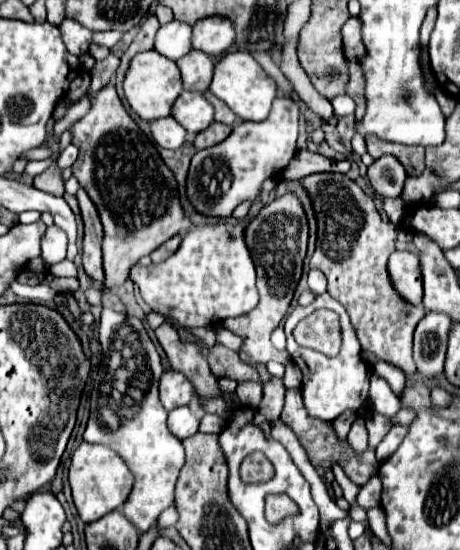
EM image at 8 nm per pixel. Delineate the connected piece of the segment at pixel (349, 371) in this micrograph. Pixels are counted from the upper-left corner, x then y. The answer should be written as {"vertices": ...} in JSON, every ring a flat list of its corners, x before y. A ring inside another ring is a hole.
{"vertices":[[322,293,308,307,296,307,284,323,284,333,288,337,288,353,294,359,294,363,300,367,302,377,304,377,304,381,302,381,302,399,304,399,304,407,306,407,308,415,323,421,334,421,346,409,352,409,356,413,366,409,368,379,370,379,368,363,362,359,362,349,360,349,358,339,348,339,348,313,336,299,332,299,328,293],[322,307,336,311,340,318,342,344,340,353,336,357,326,357,324,353,318,353,314,349,304,349,292,337,292,329,298,325,298,321,302,321,312,311,322,309]]}

